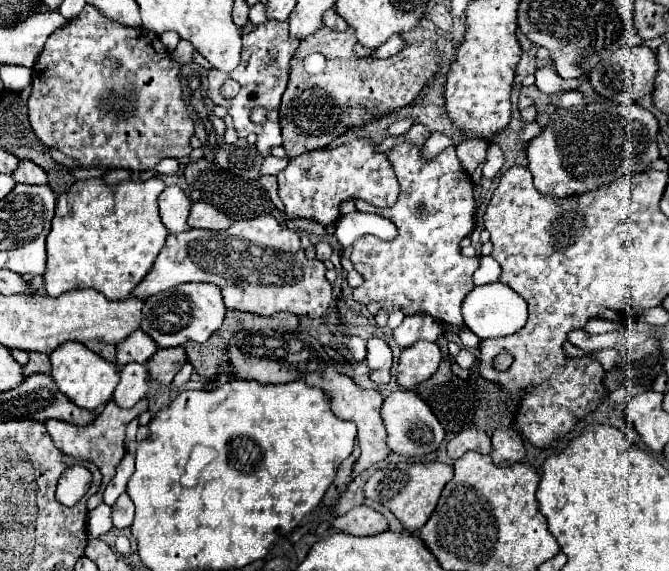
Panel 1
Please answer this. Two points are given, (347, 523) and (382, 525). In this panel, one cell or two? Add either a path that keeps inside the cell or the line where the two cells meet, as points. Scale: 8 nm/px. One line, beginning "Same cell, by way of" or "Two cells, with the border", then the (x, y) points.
Same cell, by way of (365, 530)

